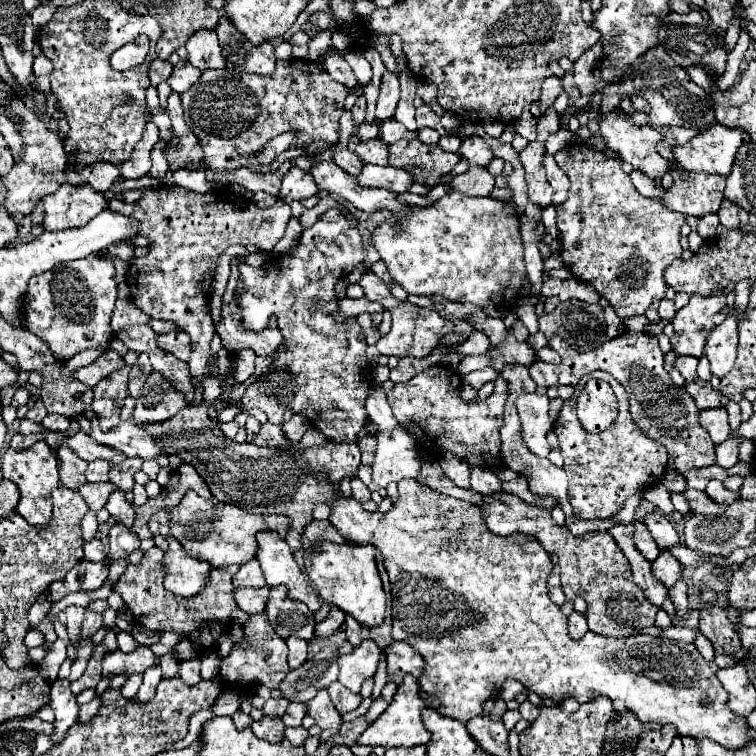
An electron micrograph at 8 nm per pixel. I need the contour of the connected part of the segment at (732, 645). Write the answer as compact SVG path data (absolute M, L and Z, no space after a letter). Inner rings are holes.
M707 604L701 610L699 630L711 640L717 654L733 654L741 650L739 634L719 604Z

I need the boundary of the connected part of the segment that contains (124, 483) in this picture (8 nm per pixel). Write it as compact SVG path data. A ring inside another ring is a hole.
M127 458L123 464L113 464L111 472L109 472L109 482L117 486L117 490L129 492L133 490L133 474L137 470L141 470L141 462L139 458Z

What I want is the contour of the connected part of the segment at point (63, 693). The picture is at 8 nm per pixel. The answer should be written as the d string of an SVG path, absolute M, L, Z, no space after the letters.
M55 680L51 684L51 708L55 710L55 722L53 722L53 734L51 740L57 744L65 738L65 732L77 722L79 704L75 696L69 690L69 680Z

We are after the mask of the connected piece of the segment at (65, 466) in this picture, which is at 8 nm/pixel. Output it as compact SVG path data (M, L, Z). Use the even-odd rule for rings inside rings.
M61 448L59 450L61 456L61 468L59 468L59 476L65 488L71 490L79 490L87 480L85 480L85 468L87 462L81 460L73 450L69 448Z

